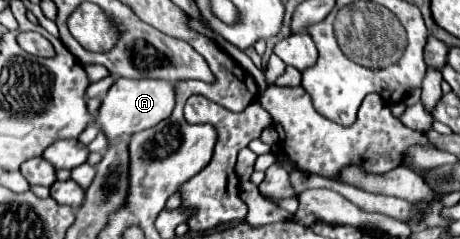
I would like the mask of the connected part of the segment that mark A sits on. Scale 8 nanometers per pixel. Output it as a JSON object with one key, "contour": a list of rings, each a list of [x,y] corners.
{"contour":[[[118,78],[106,96],[102,98],[102,104],[98,108],[96,124],[100,126],[102,134],[108,140],[120,138],[120,136],[132,136],[136,132],[148,130],[150,126],[156,126],[162,122],[162,118],[168,118],[174,108],[174,84],[164,80],[130,80],[130,78]]]}

